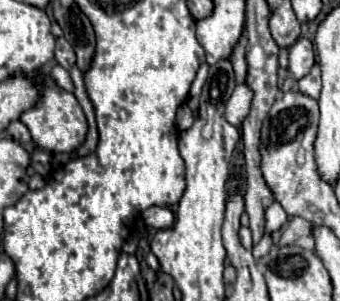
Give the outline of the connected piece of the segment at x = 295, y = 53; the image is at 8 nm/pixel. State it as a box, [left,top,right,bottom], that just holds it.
[288,37,314,81]

